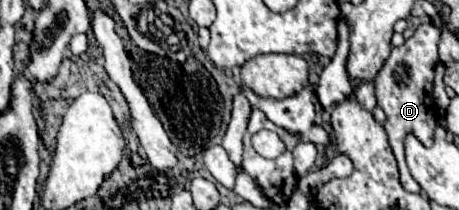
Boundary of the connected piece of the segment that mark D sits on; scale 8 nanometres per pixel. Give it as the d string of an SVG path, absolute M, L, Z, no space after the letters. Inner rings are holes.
M432 23L420 25L410 39L402 47L392 47L390 57L386 59L384 67L376 75L376 99L378 105L388 115L386 121L386 133L390 139L390 147L396 155L398 169L400 169L400 183L410 193L420 193L420 185L412 179L406 159L404 159L404 139L406 135L414 135L424 147L430 147L434 143L434 127L436 127L436 111L434 111L434 97L432 97L432 85L434 85L434 65L438 59L438 37L440 29L436 29Z

